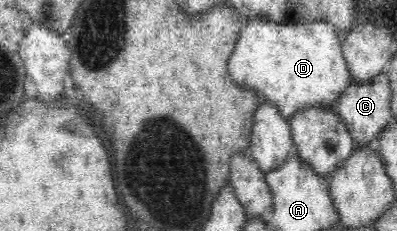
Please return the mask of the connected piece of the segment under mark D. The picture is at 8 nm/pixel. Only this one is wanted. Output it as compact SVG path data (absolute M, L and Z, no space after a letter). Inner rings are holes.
M263 19L247 20L243 23L238 39L228 62L229 77L237 80L240 88L255 91L261 101L269 100L281 115L291 122L291 117L305 108L333 108L342 92L351 84L349 69L342 53L342 38L335 26L325 20L307 24L273 23Z

